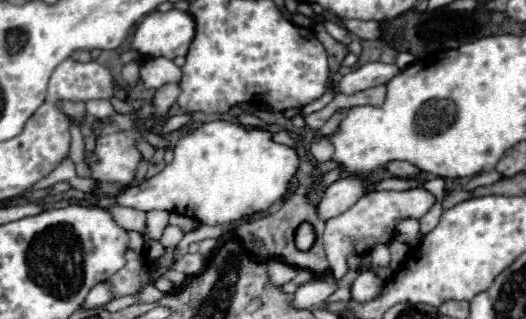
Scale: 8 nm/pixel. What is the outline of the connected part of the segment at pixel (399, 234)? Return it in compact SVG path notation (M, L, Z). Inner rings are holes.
M406 218L406 220L398 220L396 224L396 240L406 242L408 246L414 246L420 242L420 234L418 234L418 220L414 218Z

